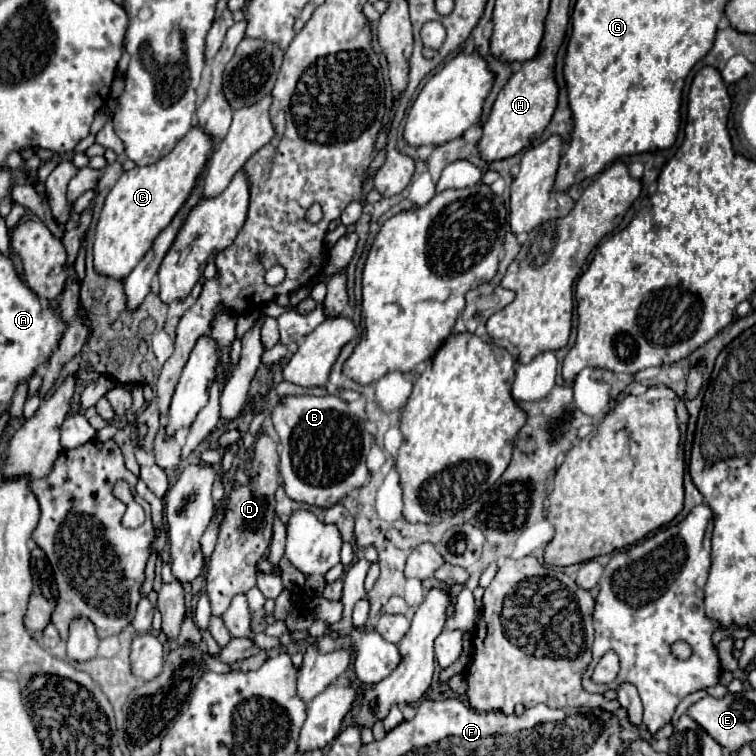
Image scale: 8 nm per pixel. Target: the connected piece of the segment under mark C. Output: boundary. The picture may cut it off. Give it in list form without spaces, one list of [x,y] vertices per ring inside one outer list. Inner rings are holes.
[[[196,126],[178,146],[152,166],[136,166],[120,176],[106,196],[94,238],[94,270],[100,276],[124,280],[140,258],[152,248],[154,238],[172,222],[180,206],[198,182],[198,176],[212,154],[210,138]]]

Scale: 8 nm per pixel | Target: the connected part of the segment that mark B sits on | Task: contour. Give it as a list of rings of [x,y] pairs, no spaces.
[[[284,396],[272,408],[272,426],[282,440],[280,476],[286,494],[310,506],[328,508],[340,502],[352,488],[370,478],[366,456],[372,434],[364,432],[364,420],[348,416],[348,404],[338,396]]]

